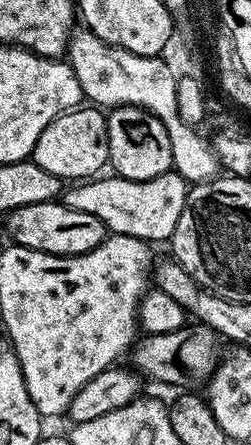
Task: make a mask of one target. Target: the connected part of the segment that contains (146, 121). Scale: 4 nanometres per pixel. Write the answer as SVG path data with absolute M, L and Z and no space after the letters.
M130 105L116 106L107 117L107 139L109 165L118 177L126 177L129 181L146 181L173 169L171 139L167 135L167 127L163 127L161 120L146 109Z

